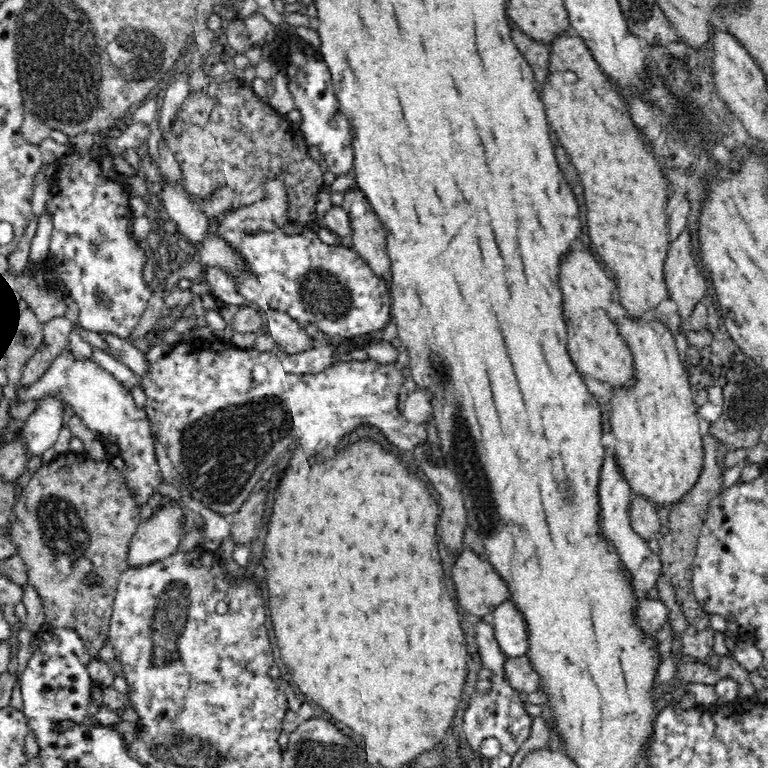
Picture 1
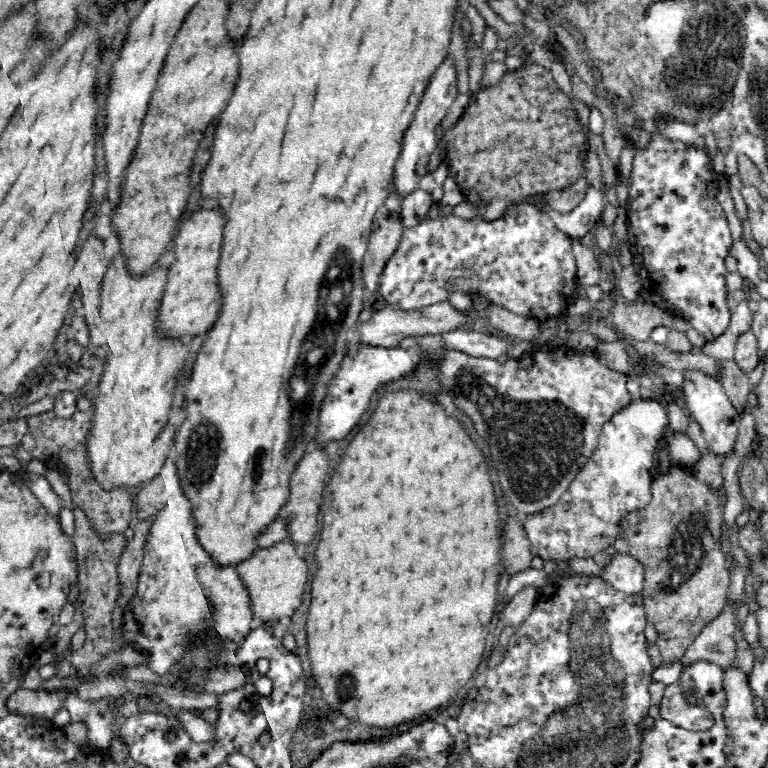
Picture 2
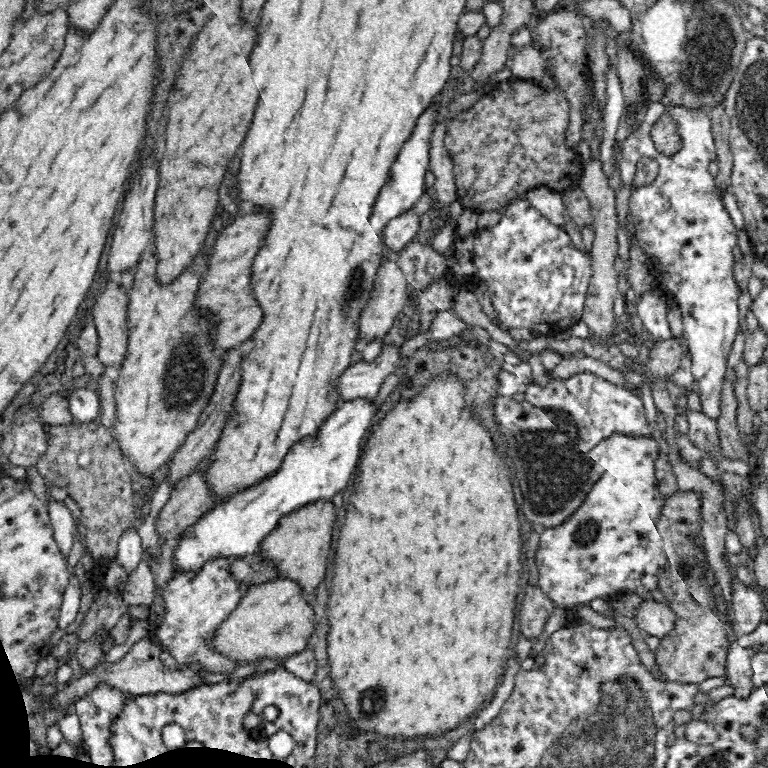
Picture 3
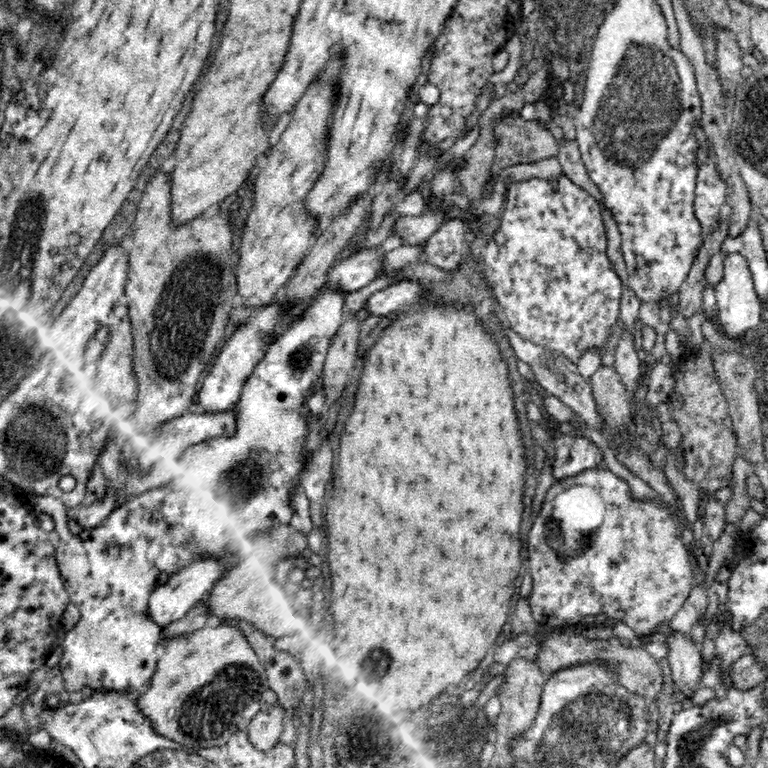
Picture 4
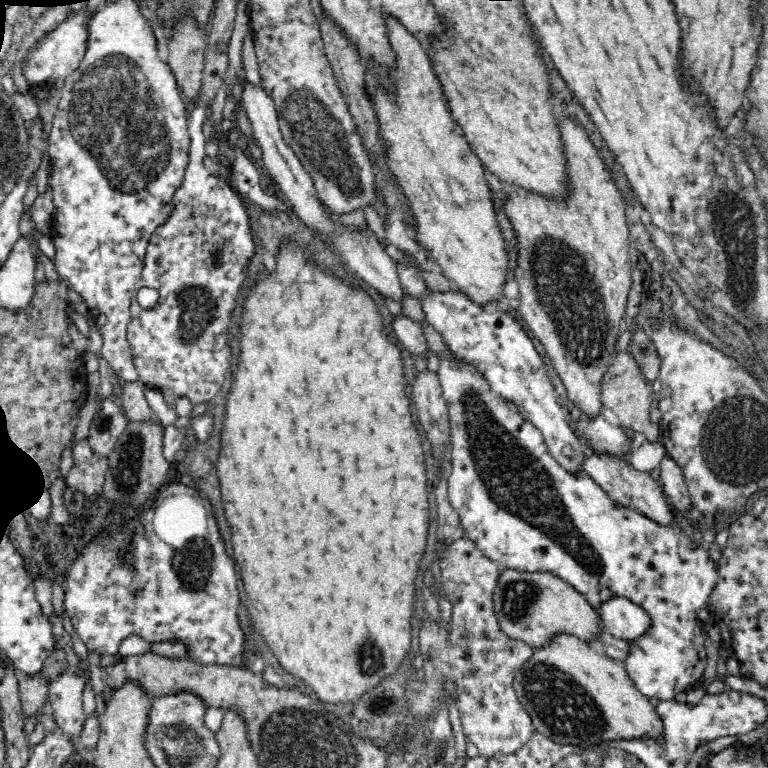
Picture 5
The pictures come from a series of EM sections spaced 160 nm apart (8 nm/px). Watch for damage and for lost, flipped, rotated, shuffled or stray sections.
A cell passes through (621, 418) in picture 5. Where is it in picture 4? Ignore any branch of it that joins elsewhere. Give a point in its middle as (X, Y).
(117, 380)

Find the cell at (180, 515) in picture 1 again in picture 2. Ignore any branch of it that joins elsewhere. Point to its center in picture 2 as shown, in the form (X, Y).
(626, 574)

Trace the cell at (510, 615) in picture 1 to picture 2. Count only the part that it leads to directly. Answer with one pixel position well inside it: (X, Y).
(181, 607)

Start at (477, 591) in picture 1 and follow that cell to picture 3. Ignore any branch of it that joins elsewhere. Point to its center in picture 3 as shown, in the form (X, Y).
(273, 621)

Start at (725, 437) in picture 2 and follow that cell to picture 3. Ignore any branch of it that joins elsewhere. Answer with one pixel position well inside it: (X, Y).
(680, 220)

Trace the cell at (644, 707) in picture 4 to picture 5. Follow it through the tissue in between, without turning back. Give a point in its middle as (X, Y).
(186, 752)

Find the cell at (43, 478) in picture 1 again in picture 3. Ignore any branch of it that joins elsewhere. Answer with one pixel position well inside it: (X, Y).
(698, 648)

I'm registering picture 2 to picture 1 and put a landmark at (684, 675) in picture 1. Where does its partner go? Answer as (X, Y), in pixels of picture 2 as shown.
(92, 675)

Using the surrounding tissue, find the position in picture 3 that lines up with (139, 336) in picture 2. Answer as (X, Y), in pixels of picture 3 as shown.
(153, 360)

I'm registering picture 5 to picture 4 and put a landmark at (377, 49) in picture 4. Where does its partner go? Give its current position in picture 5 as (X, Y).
(384, 55)

